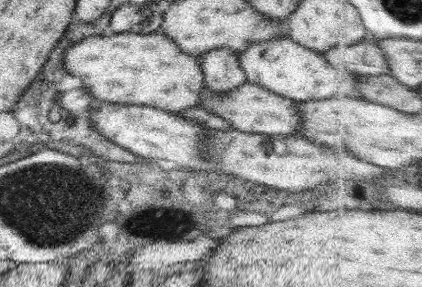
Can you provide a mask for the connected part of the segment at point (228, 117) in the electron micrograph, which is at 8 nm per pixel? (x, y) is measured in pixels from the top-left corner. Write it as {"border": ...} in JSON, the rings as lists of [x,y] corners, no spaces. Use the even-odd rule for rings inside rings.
{"border":[[[249,82],[242,87],[236,87],[234,91],[228,91],[226,95],[218,95],[206,88],[202,89],[200,107],[226,120],[232,128],[246,133],[292,136],[299,135],[301,132],[298,102],[285,96],[276,96],[265,88]]]}

